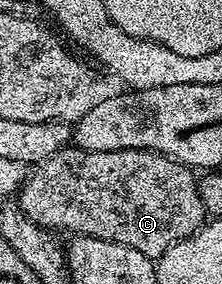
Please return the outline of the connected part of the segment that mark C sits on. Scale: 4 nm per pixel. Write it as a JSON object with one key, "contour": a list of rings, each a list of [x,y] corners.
{"contour":[[[69,145],[33,171],[36,172],[25,178],[18,192],[18,210],[25,218],[57,232],[72,231],[73,236],[98,237],[130,245],[130,249],[138,249],[138,253],[153,261],[178,241],[189,239],[206,222],[197,172],[157,151],[83,151],[81,147]]]}

